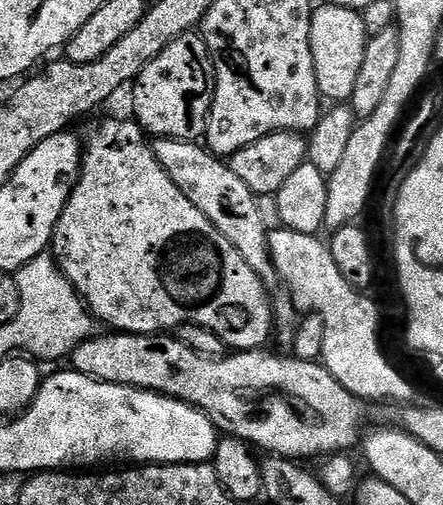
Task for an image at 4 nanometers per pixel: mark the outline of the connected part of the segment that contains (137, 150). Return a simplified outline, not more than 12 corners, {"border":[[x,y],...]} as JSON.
{"border":[[133,120],[85,135],[52,254],[124,334],[265,347],[272,302]]}

